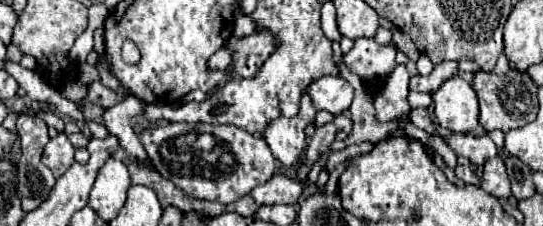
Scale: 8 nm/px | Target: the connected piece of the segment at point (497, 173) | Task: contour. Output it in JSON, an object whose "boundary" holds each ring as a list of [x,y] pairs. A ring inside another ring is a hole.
{"boundary":[[[495,156],[495,160],[489,160],[483,166],[483,176],[481,176],[481,188],[495,196],[495,198],[509,198],[511,196],[511,182],[507,178],[505,172],[505,164],[499,156]]]}

